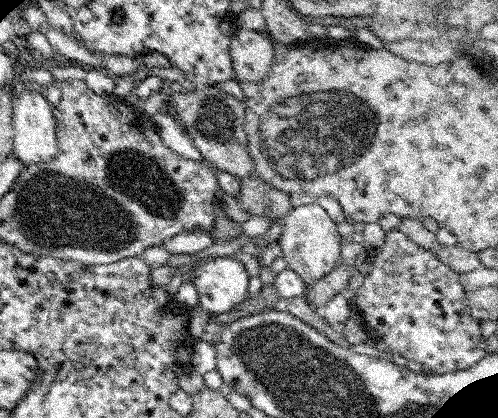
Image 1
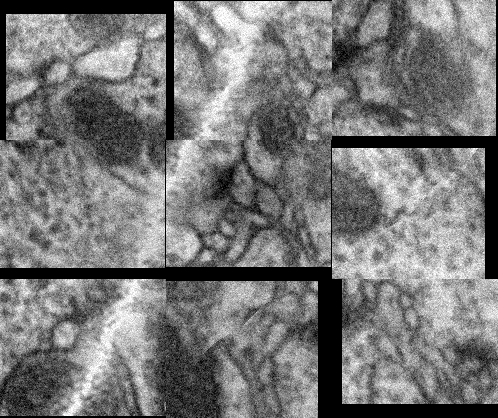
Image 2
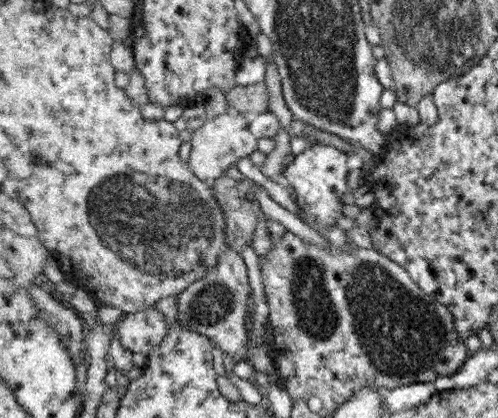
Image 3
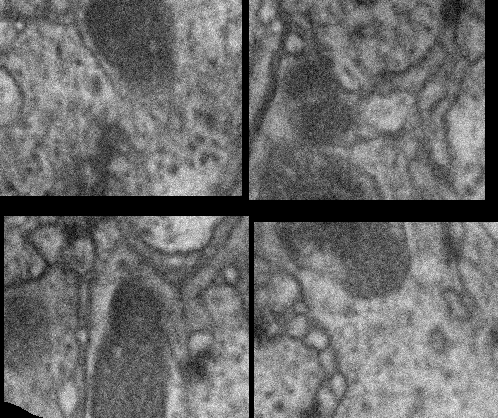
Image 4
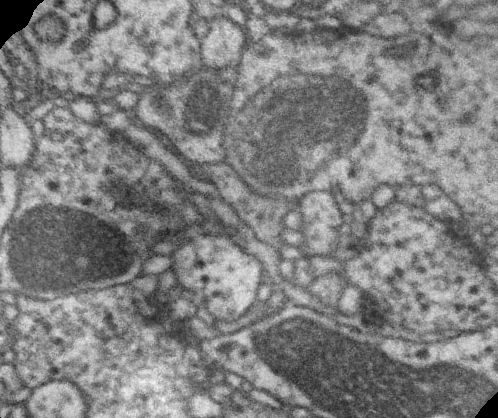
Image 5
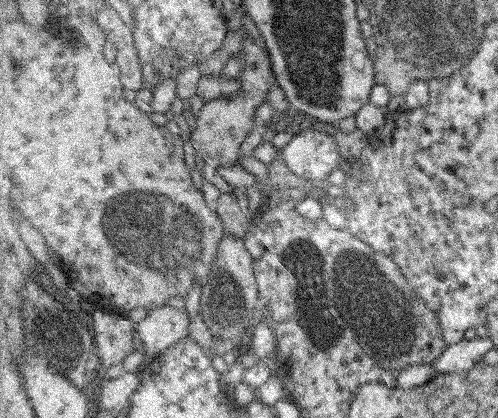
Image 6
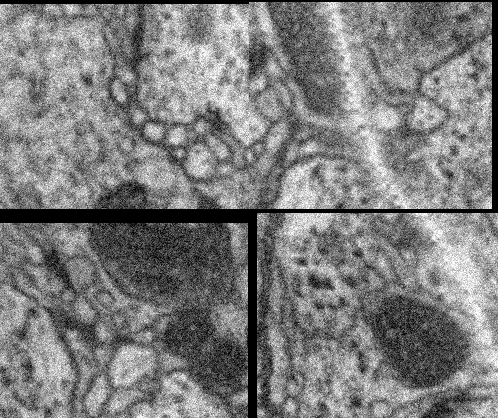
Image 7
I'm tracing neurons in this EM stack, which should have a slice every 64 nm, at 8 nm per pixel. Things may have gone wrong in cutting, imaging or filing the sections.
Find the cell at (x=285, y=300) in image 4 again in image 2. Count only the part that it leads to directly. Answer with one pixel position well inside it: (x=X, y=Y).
(x=246, y=285)

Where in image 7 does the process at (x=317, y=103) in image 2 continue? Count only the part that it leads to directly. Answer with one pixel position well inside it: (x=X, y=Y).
(x=131, y=364)

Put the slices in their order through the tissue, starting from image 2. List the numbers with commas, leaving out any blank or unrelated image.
2, 6, 1, 3, 5, 4, 7

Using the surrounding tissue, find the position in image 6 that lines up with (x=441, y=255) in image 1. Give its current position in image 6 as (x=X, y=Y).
(x=125, y=38)

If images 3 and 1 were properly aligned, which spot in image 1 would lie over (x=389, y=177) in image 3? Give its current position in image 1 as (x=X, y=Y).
(x=163, y=324)

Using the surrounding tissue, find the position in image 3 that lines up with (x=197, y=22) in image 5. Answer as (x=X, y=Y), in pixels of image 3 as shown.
(x=139, y=369)

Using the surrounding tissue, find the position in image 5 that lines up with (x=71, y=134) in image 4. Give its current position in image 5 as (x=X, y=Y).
(x=130, y=345)

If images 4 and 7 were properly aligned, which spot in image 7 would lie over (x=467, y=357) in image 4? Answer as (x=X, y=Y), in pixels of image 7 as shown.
(x=6, y=160)

